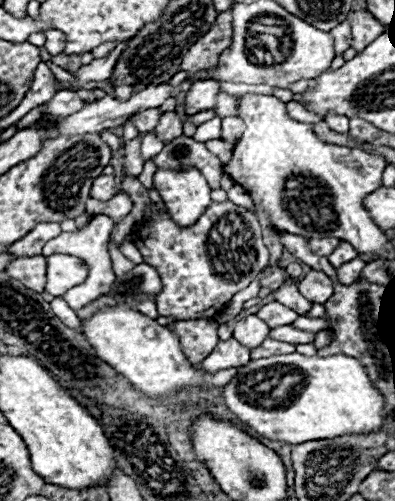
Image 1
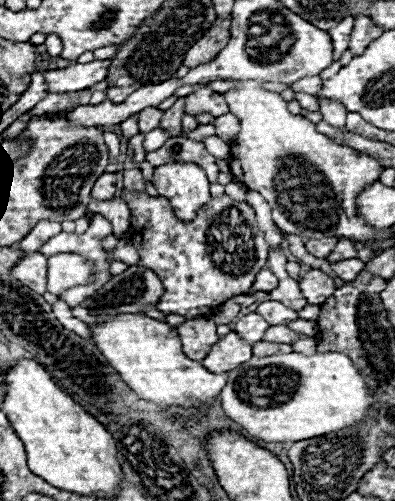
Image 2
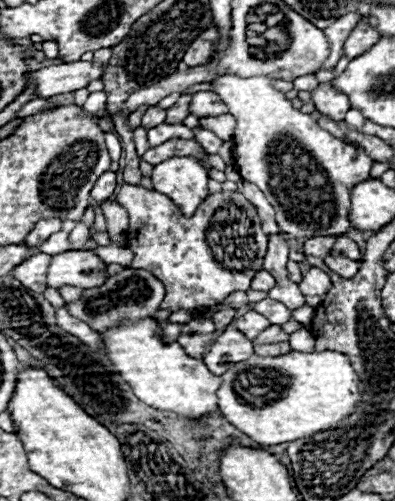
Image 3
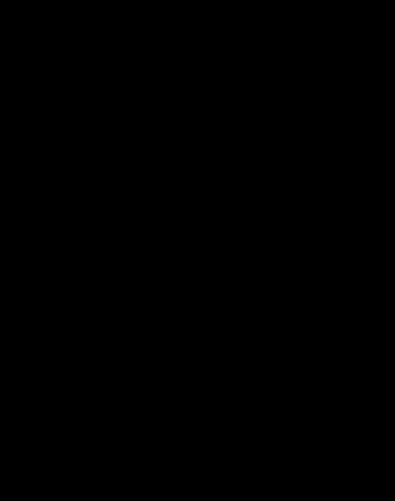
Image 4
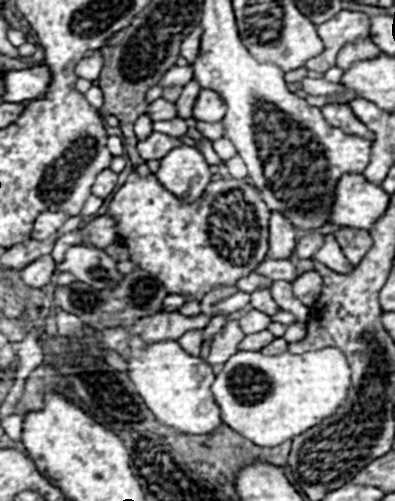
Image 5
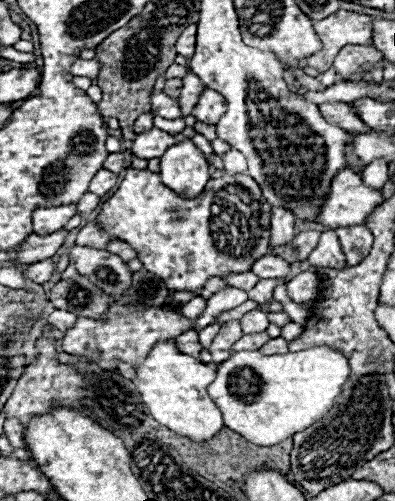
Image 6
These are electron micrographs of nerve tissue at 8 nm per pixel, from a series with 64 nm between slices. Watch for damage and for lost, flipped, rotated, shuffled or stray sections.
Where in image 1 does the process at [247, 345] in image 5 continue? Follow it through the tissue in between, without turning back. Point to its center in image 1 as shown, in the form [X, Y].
[291, 335]

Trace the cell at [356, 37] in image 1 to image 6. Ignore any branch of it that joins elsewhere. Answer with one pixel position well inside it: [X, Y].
[351, 59]

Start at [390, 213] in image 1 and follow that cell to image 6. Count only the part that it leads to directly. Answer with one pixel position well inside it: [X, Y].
[349, 203]

